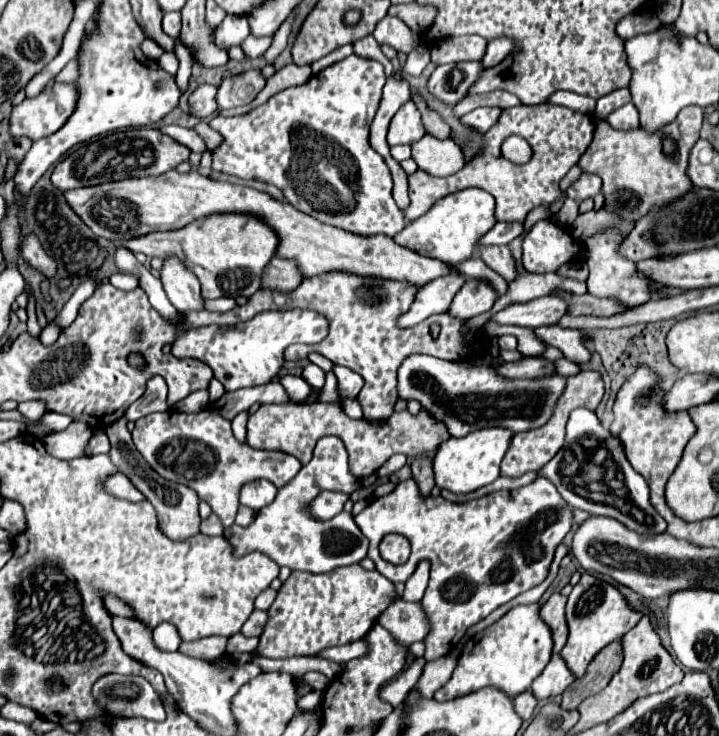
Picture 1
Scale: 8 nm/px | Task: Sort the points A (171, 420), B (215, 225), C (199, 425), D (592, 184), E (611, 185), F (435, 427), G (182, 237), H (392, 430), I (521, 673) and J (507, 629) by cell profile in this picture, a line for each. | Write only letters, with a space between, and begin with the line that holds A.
A C
B G
D
E
F H
I J

